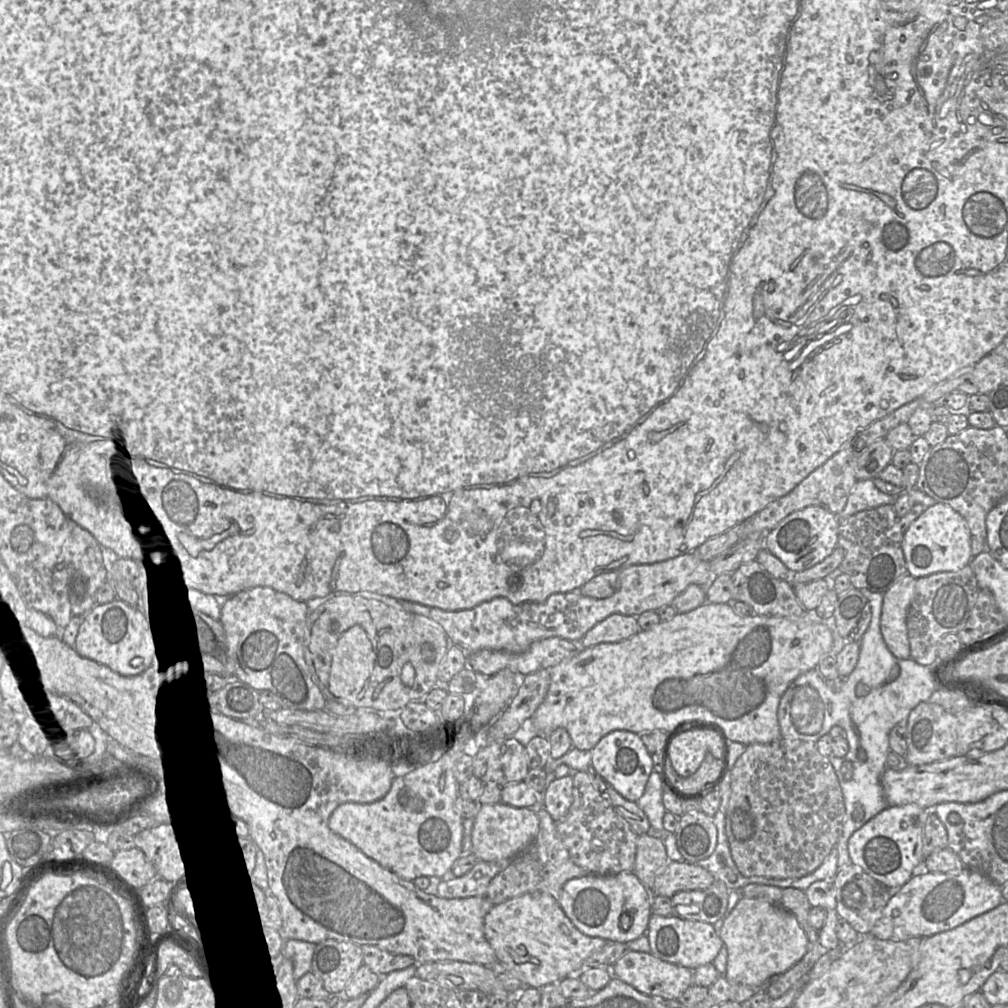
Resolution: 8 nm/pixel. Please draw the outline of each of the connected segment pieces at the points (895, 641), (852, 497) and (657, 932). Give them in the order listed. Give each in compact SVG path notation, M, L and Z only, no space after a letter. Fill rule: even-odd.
M906 574L884 593L880 630L888 649L898 659L910 658L906 618L915 585L916 578Z
M857 480L850 491L845 507L837 516L839 519L846 518L863 510L893 505L897 497L881 492L873 480Z
M651 914L646 932L650 953L666 962L678 964L691 970L712 964L724 943L712 924L681 919L677 916Z

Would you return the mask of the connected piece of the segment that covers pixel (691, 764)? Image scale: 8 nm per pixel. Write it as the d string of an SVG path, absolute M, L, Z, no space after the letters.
M691 730L675 737L668 753L675 772L687 778L697 771L707 754L721 760L725 755L725 743L715 730Z

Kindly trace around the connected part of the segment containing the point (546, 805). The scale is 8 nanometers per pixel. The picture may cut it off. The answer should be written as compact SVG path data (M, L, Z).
M569 768L569 774L554 779L549 785L547 785L543 791L543 808L550 814L554 822L558 822L563 819L573 802L572 788L573 788L573 773Z

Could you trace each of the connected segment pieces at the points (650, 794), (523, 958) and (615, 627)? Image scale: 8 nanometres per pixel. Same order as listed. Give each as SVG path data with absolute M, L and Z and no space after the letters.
M653 770L646 783L644 793L636 802L646 814L651 829L655 831L664 831L663 817L666 809L662 801L663 787L658 772Z
M540 891L525 893L495 904L485 916L484 932L496 954L497 962L517 977L522 982L522 986L538 989L574 975L584 960L607 943L603 938L590 937L579 931L567 917L559 902L549 893Z
M615 613L592 627L580 642L584 648L600 643L616 643L632 637L639 631L635 616Z

